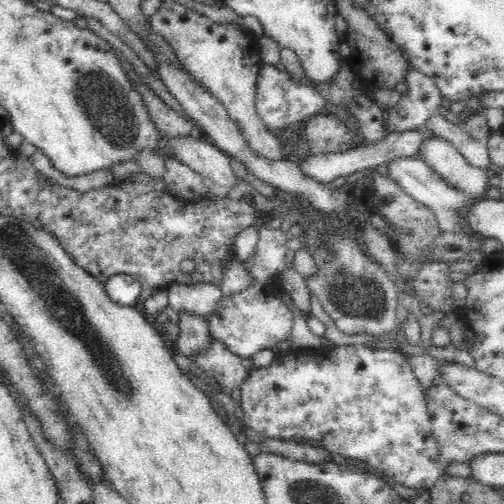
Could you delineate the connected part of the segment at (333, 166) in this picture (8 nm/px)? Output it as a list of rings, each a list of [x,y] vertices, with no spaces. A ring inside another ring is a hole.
[[[425,129],[406,130],[401,133],[390,132],[385,136],[385,139],[380,139],[369,145],[362,144],[359,147],[348,149],[344,152],[310,154],[301,165],[298,163],[298,166],[302,169],[302,173],[306,174],[306,177],[322,183],[331,183],[338,177],[347,177],[358,171],[368,172],[373,170],[375,166],[385,166],[390,160],[394,160],[394,158],[418,156],[418,147],[422,139],[427,135],[431,135],[431,133]]]

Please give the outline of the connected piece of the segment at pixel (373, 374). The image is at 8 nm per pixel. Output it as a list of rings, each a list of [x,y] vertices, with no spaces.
[[[364,343],[354,346],[333,347],[332,349],[326,349],[325,347],[308,350],[295,349],[294,352],[284,353],[284,356],[275,356],[266,368],[253,368],[250,376],[241,385],[238,398],[240,399],[238,407],[244,410],[243,424],[246,424],[248,428],[252,428],[260,436],[276,438],[282,441],[294,441],[306,445],[317,444],[327,449],[331,454],[340,454],[345,459],[362,460],[362,462],[370,464],[370,466],[373,466],[386,476],[394,478],[402,486],[408,486],[408,488],[430,488],[436,484],[436,480],[440,476],[446,473],[444,465],[438,461],[439,445],[433,436],[424,391],[422,391],[422,387],[420,387],[412,371],[408,359],[394,349],[378,350],[368,348]]]

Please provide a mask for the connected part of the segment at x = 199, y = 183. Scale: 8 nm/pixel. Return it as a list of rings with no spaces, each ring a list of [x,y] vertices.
[[[176,157],[165,160],[163,174],[169,192],[180,200],[202,200],[206,196],[227,196],[229,189],[206,182],[195,170]]]

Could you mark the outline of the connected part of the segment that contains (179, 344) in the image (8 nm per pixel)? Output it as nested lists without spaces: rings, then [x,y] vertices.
[[[179,312],[178,325],[180,326],[180,336],[175,342],[175,348],[178,353],[185,354],[188,357],[206,352],[210,348],[212,335],[208,329],[208,322],[200,316],[193,316],[186,312]]]

